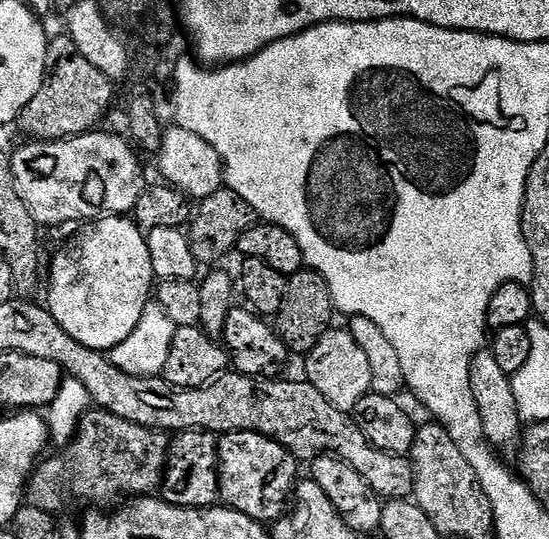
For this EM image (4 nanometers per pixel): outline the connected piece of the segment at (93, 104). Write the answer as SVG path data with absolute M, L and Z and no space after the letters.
M62 35L49 42L46 47L49 62L46 75L42 79L40 91L28 99L28 107L17 119L17 124L34 141L64 141L68 137L78 137L99 128L98 125L114 101L115 82L100 71L100 67L88 63L76 47L74 40Z

